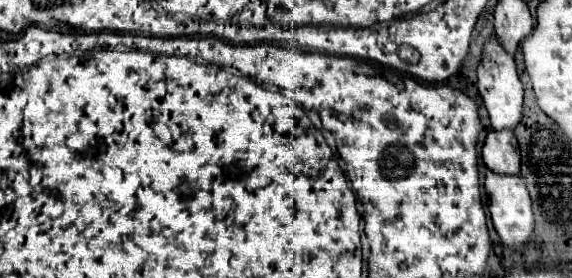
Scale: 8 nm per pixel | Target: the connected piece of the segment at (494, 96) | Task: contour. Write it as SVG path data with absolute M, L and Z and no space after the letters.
M493 37L485 43L483 59L477 69L477 77L479 77L477 81L479 95L489 111L491 127L495 131L503 131L503 129L515 131L517 125L523 121L523 85L515 71L515 61L511 59L511 55L505 53L505 49Z

